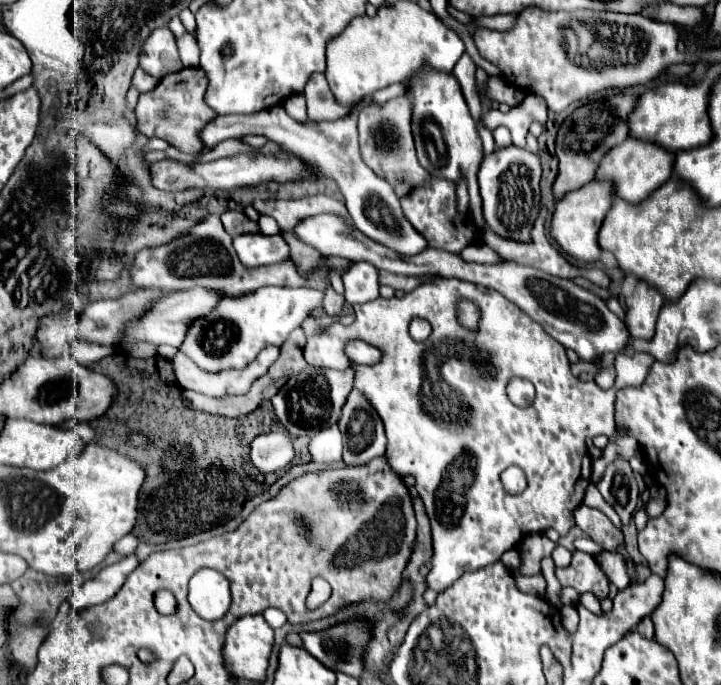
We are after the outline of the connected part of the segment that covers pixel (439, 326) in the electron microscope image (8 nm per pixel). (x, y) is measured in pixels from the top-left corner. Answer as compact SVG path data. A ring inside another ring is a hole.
M457 279L429 281L429 285L419 285L401 299L377 297L355 305L355 321L347 329L359 339L381 349L381 361L377 365L353 363L355 389L373 405L385 425L385 459L391 469L399 475L413 475L417 479L417 491L431 523L433 557L425 581L427 589L433 591L447 589L465 571L473 571L501 559L507 549L519 545L525 531L543 533L553 527L559 535L565 535L575 525L573 509L581 505L591 481L591 455L587 453L585 439L589 435L615 433L615 393L629 385L641 385L651 365L657 361L653 355L643 351L633 355L619 353L615 357L617 377L611 389L603 391L595 381L583 383L571 375L565 347L545 333L545 329L527 313L495 289ZM453 297L473 297L473 301L481 305L483 317L479 331L465 331L457 325ZM413 317L423 317L433 327L431 337L423 343L415 343L409 337L409 321ZM511 377L523 377L535 385L537 395L529 407L517 407L509 401L505 385ZM509 465L519 465L527 475L527 489L521 495L509 495L501 487L499 475Z

